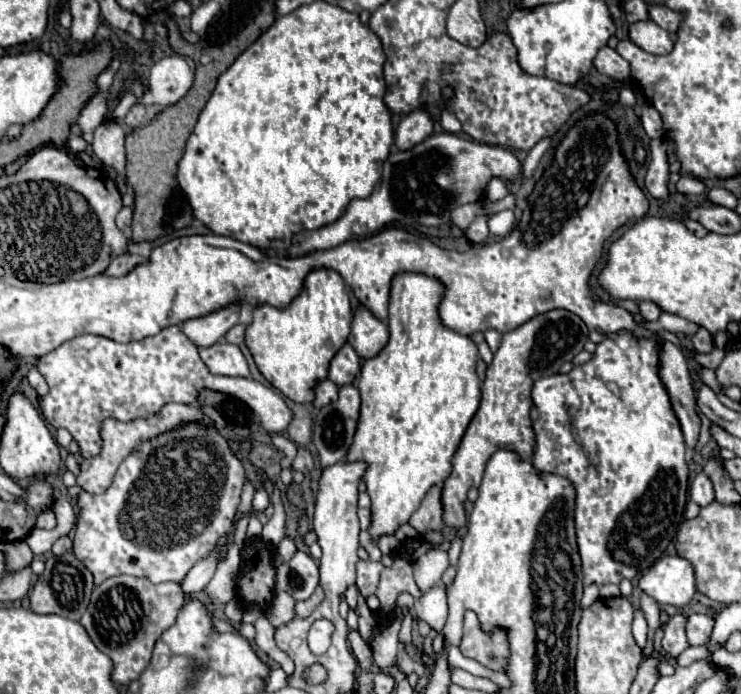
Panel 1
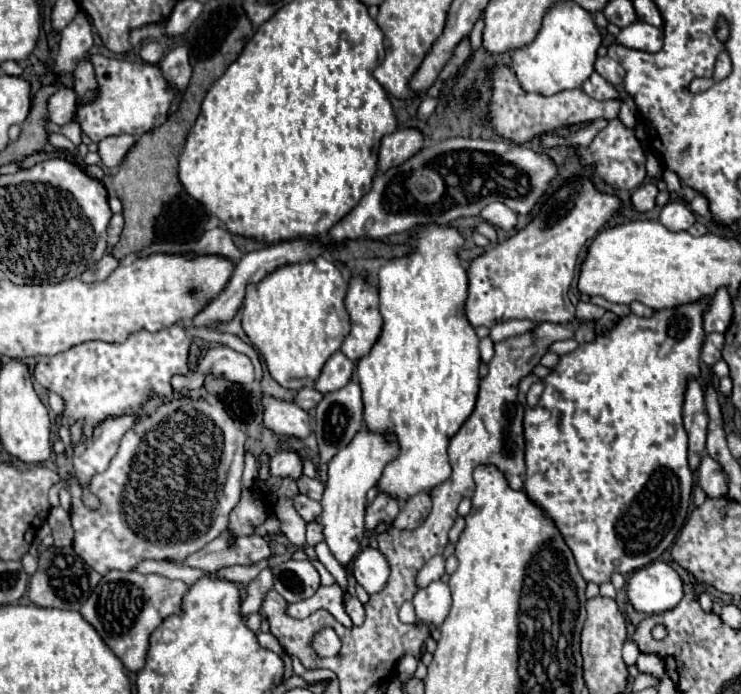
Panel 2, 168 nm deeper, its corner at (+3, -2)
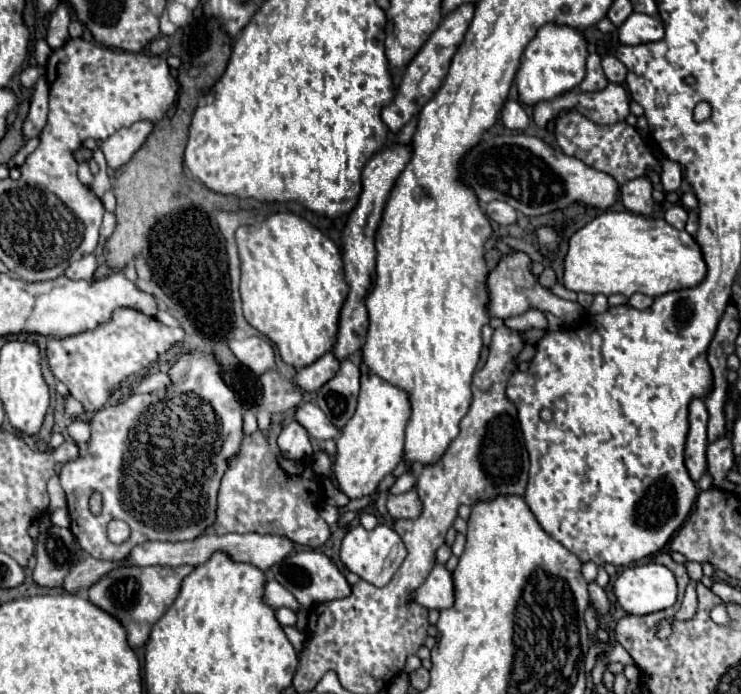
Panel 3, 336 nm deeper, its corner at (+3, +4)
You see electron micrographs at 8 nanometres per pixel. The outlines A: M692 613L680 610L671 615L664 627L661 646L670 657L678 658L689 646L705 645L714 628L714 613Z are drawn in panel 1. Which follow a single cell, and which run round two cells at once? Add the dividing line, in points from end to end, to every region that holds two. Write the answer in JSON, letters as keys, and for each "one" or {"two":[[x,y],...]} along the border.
{"A":{"two":[[687,613],[685,634],[689,645]]}}

